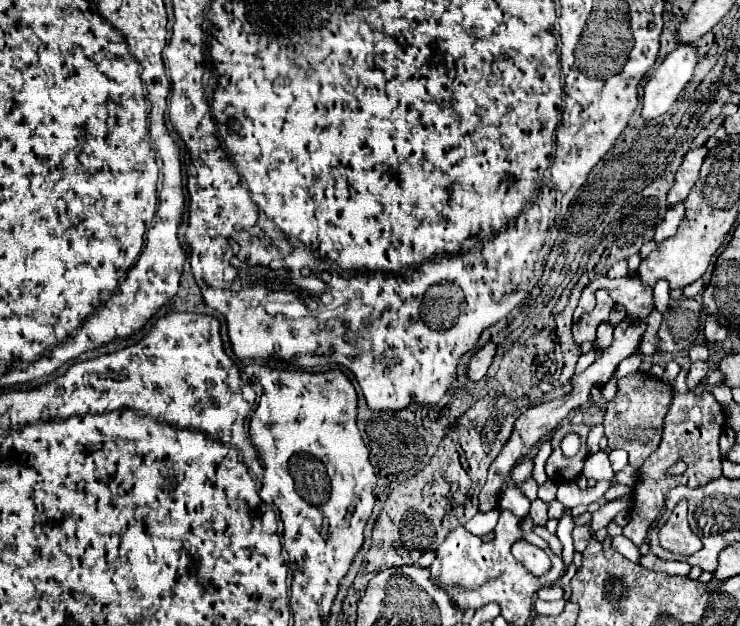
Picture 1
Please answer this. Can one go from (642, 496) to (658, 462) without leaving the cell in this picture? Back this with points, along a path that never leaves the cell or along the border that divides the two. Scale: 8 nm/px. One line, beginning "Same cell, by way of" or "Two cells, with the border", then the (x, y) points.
Same cell, by way of (647, 479)

